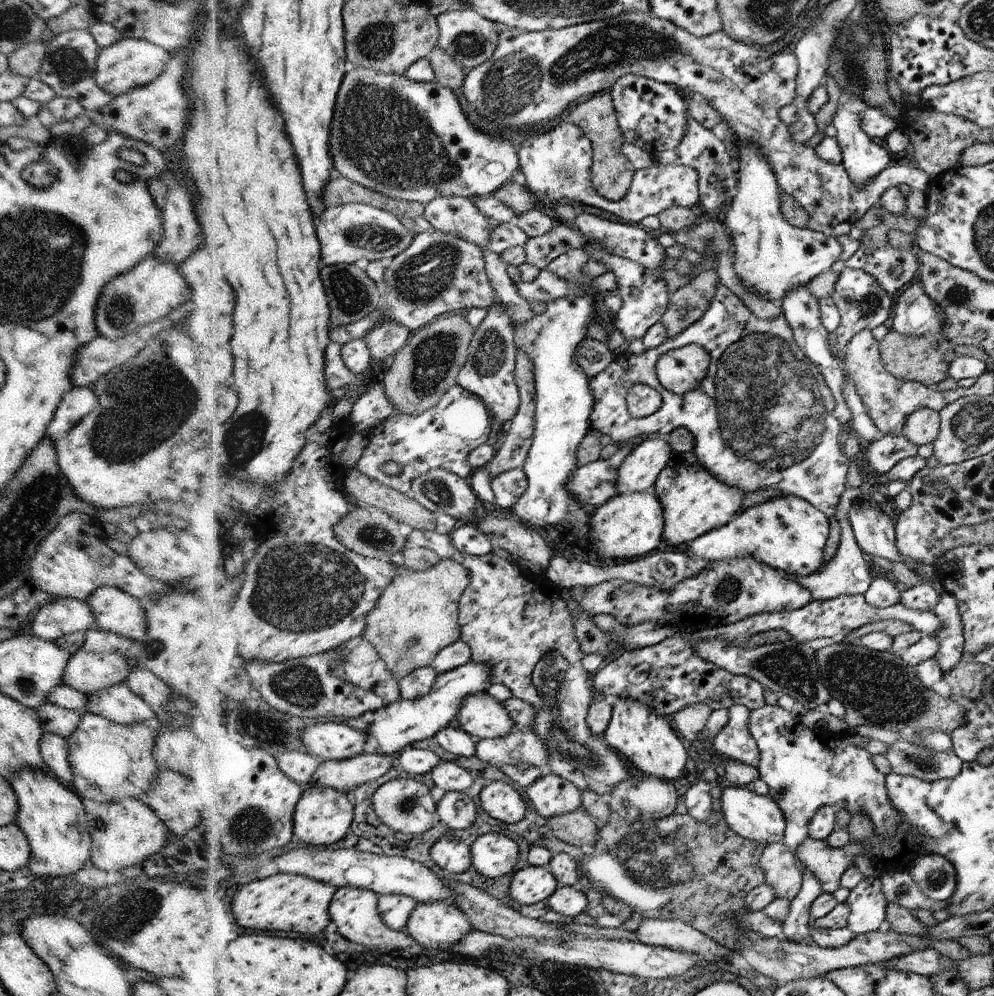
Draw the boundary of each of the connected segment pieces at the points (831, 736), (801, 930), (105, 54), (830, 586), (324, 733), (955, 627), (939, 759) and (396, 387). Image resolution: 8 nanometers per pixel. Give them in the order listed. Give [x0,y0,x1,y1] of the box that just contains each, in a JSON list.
[[750,704,900,852],[781,868,823,943],[94,39,171,97],[782,487,873,601],[304,720,370,760],[932,592,966,673],[885,740,963,782],[383,313,473,415]]

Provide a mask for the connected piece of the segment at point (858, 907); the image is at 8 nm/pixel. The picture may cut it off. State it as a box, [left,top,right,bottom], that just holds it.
[844,876,888,935]

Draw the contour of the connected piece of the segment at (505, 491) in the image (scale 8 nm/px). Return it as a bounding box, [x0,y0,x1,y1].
[491,468,527,509]

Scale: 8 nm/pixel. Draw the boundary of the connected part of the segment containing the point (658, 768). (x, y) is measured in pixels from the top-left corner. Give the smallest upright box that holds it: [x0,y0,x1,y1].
[603,699,688,783]

